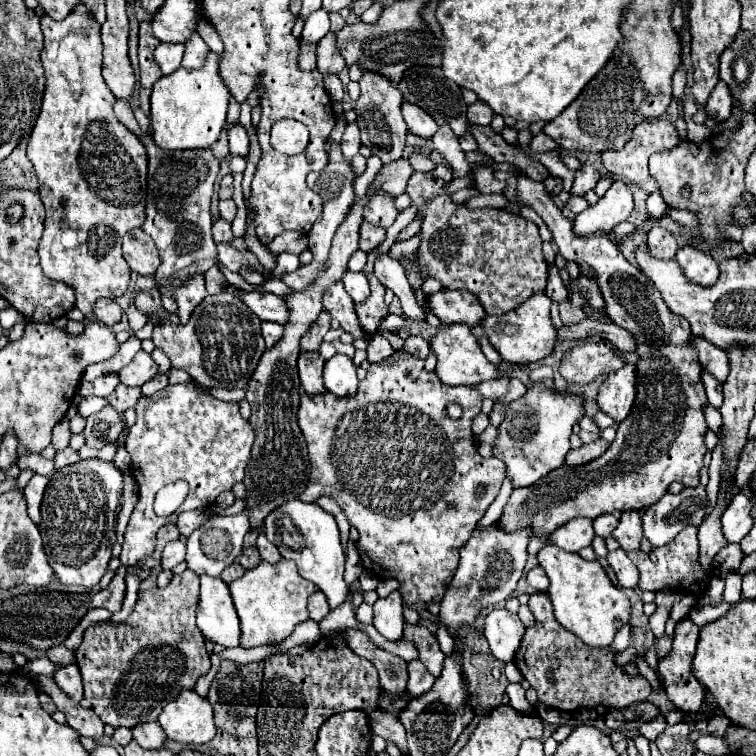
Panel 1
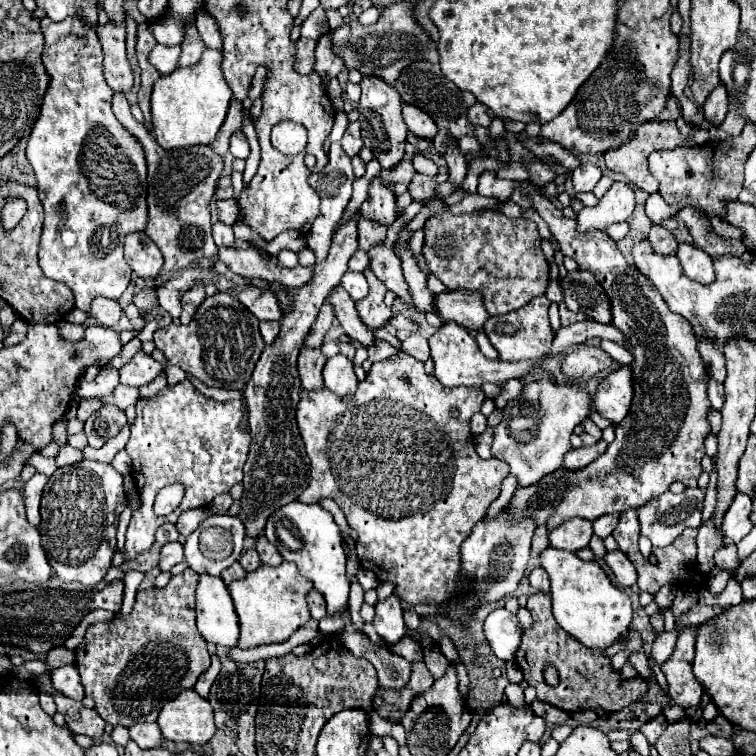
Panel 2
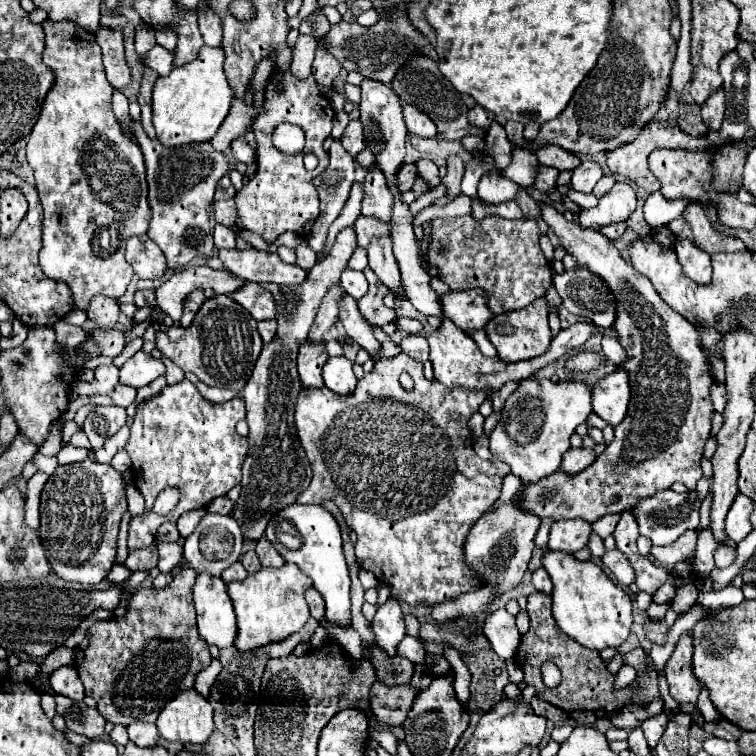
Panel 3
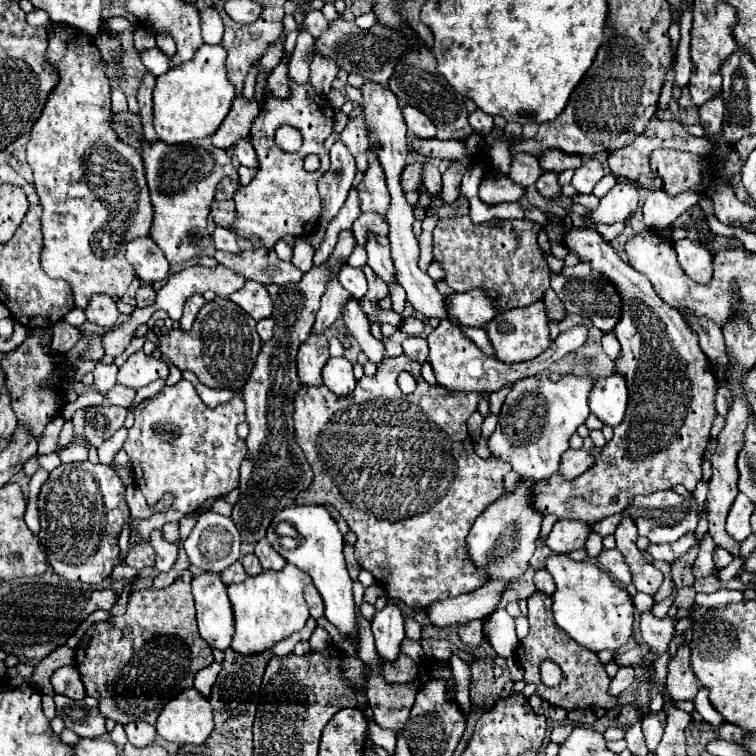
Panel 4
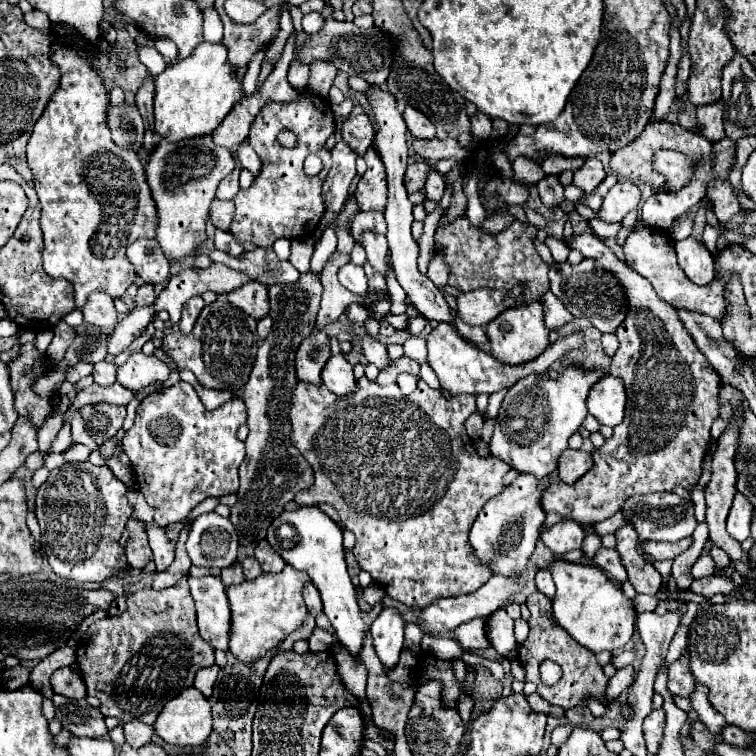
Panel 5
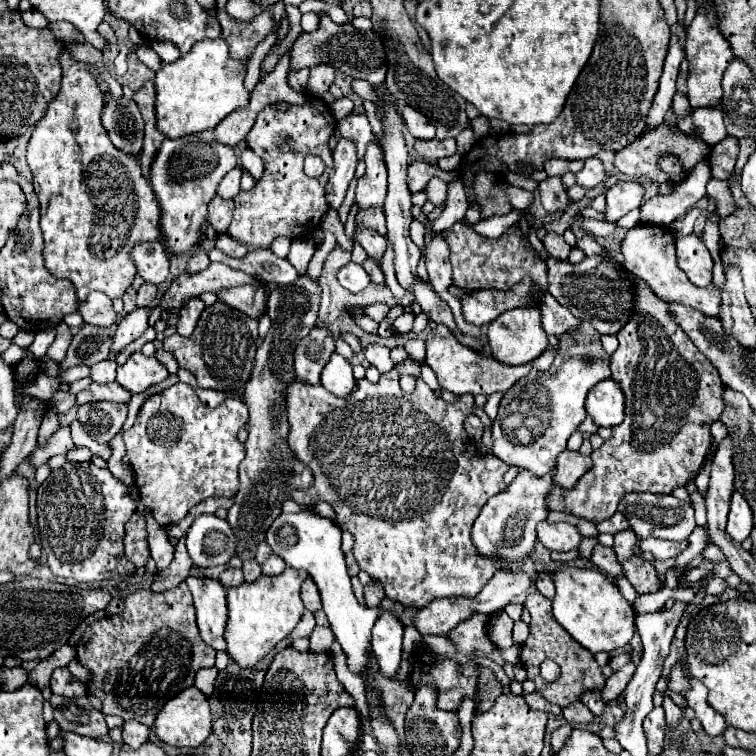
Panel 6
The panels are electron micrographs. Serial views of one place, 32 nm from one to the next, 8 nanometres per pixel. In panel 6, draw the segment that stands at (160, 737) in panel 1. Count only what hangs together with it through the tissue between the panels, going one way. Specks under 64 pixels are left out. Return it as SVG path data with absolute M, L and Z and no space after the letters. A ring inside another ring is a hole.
M130 720L130 722L124 722L122 726L122 736L124 736L124 742L130 746L130 748L140 748L140 744L148 742L148 736L150 736L152 728L136 722L136 720Z

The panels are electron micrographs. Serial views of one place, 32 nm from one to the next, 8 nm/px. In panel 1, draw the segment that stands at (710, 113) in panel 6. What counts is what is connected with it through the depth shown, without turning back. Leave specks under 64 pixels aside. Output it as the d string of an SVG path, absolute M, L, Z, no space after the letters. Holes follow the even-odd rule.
M722 80L718 82L718 86L714 88L714 92L710 94L710 100L708 100L706 108L708 108L708 116L712 116L716 120L726 120L730 116L732 94L728 90L728 84L724 84Z

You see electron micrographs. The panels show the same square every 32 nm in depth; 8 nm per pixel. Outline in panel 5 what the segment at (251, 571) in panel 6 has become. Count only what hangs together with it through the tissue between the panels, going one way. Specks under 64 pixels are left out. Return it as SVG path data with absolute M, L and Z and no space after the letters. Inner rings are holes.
M248 556L242 560L242 568L244 568L244 576L246 578L256 578L262 574L262 568L258 564L258 560L254 556Z

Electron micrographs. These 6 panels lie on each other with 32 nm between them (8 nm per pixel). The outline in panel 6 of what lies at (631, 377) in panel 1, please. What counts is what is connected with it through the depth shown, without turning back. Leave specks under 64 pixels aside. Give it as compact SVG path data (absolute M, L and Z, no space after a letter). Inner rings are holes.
M602 380L588 392L586 412L598 426L616 426L624 420L624 394L616 380Z

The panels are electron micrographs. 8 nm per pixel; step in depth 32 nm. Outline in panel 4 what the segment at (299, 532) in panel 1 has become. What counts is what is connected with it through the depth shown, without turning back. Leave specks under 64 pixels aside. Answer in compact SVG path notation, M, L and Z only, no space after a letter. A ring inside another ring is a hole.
M290 506L272 520L266 532L268 542L272 548L290 564L296 564L302 572L306 572L314 586L318 588L324 600L324 616L332 622L342 634L358 636L356 630L356 616L354 616L354 602L352 602L352 580L346 570L344 554L342 554L342 534L338 530L336 520L324 506Z

